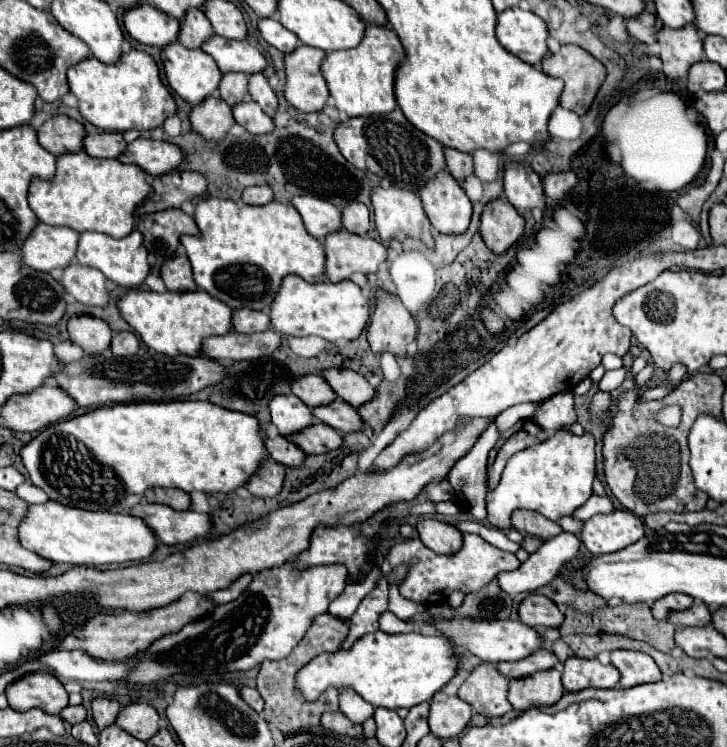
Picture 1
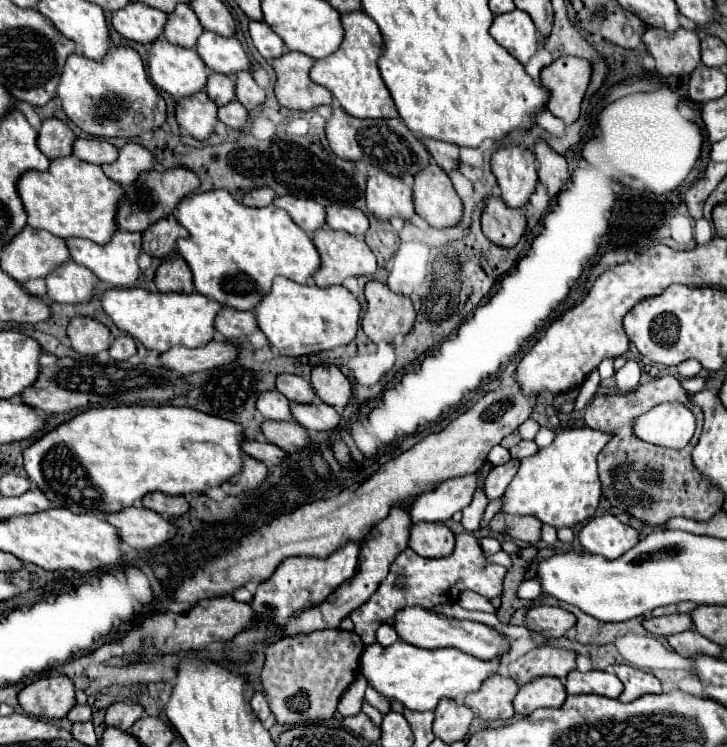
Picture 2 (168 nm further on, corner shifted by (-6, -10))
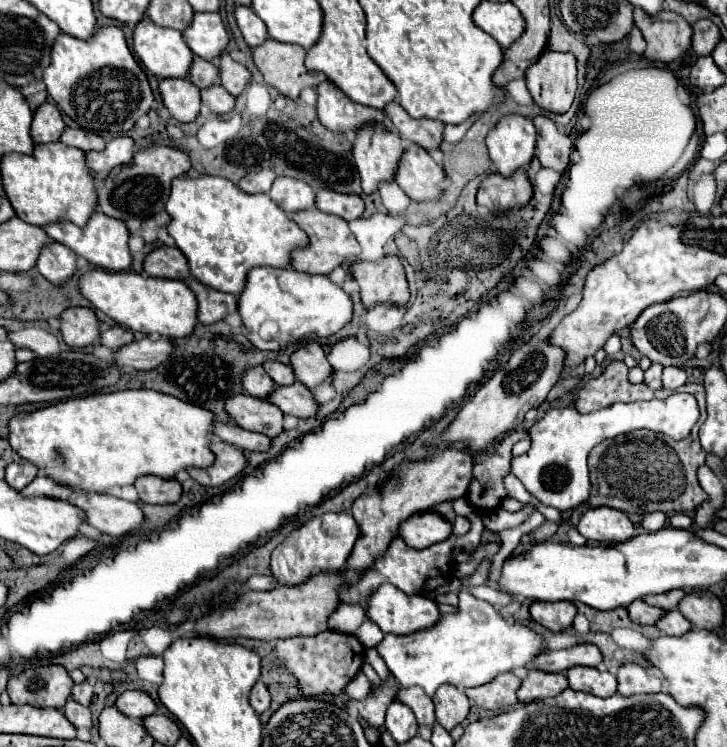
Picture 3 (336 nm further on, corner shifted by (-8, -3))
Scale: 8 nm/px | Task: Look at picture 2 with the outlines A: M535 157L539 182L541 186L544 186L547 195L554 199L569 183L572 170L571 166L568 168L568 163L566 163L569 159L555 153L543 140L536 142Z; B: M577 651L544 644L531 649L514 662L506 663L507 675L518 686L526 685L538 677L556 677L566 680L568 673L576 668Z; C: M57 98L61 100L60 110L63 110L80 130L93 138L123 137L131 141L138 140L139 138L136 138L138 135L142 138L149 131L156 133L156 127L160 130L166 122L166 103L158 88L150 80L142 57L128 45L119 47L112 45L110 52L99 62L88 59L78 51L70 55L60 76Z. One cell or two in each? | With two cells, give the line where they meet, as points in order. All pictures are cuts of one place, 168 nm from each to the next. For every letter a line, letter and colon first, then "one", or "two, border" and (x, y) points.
A: one
B: one
C: one

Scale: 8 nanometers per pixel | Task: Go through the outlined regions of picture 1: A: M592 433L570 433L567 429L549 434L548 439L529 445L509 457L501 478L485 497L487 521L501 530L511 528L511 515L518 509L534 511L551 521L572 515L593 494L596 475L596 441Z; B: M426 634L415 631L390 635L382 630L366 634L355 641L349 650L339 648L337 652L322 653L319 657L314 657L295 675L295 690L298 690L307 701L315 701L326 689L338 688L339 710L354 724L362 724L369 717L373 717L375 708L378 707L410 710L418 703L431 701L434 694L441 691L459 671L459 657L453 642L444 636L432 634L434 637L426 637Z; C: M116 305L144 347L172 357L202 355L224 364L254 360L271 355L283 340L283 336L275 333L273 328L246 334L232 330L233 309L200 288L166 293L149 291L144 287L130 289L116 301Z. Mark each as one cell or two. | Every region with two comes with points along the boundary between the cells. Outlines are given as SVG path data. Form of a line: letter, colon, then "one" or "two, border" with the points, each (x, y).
A: one
B: two, border (339, 689), (342, 686), (352, 687), (374, 708)
C: two, border (231, 331), (209, 336), (201, 344), (199, 354)

